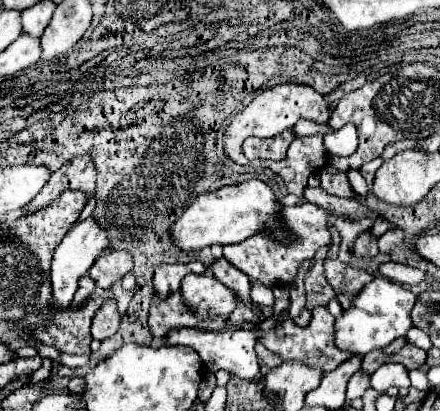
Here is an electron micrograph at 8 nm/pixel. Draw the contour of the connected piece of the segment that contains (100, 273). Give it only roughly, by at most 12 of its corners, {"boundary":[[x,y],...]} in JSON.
{"boundary":[[106,250],[90,268],[96,286],[112,288],[134,266],[132,254]]}

